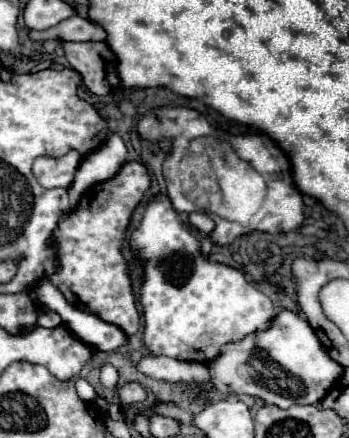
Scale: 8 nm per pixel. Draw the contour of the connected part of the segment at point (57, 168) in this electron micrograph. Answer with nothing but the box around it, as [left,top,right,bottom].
[32,152,80,188]

